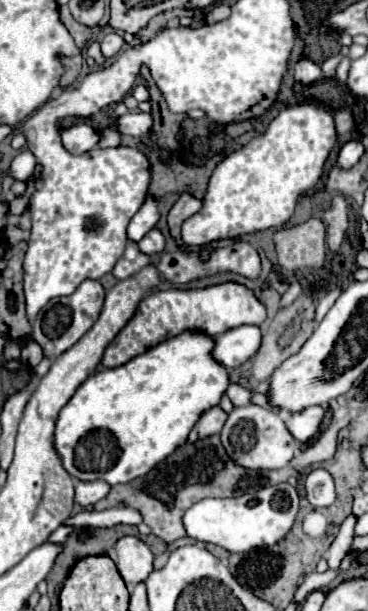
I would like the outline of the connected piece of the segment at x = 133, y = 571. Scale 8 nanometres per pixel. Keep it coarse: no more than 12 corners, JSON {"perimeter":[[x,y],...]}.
{"perimeter":[[137,537],[113,547],[115,565],[127,587],[153,573],[153,553]]}

